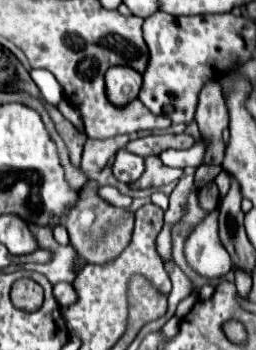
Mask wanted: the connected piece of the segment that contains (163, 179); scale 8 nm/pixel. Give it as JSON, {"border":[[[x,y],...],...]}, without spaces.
{"border":[[[147,156],[145,158],[145,174],[131,184],[131,188],[145,190],[145,188],[161,188],[165,184],[171,184],[183,176],[183,170],[179,168],[169,168],[163,166],[157,156]]]}

